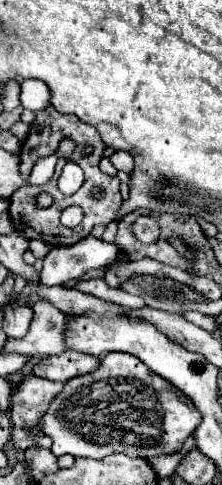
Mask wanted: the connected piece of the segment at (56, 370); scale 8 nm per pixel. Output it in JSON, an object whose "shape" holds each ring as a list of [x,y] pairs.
{"shape":[[[67,349],[61,355],[45,357],[41,363],[37,363],[33,367],[33,373],[37,377],[49,379],[49,381],[67,383],[73,377],[79,377],[79,375],[85,375],[85,373],[99,369],[99,363],[101,363],[101,359],[95,355],[87,355],[87,353]]]}

